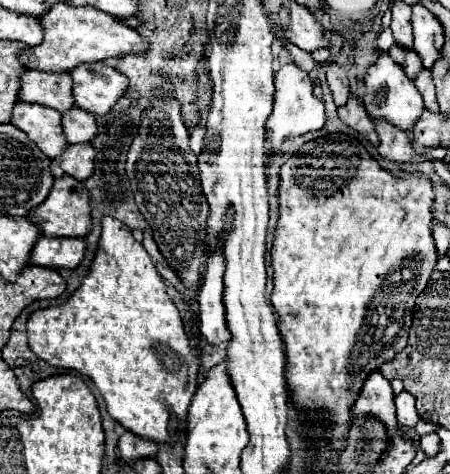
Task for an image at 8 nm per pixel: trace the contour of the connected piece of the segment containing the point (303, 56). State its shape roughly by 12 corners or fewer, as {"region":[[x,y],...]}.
{"region":[[285,44],[293,60],[301,70],[309,72],[315,66],[325,68],[325,64],[315,64],[311,54]]}

